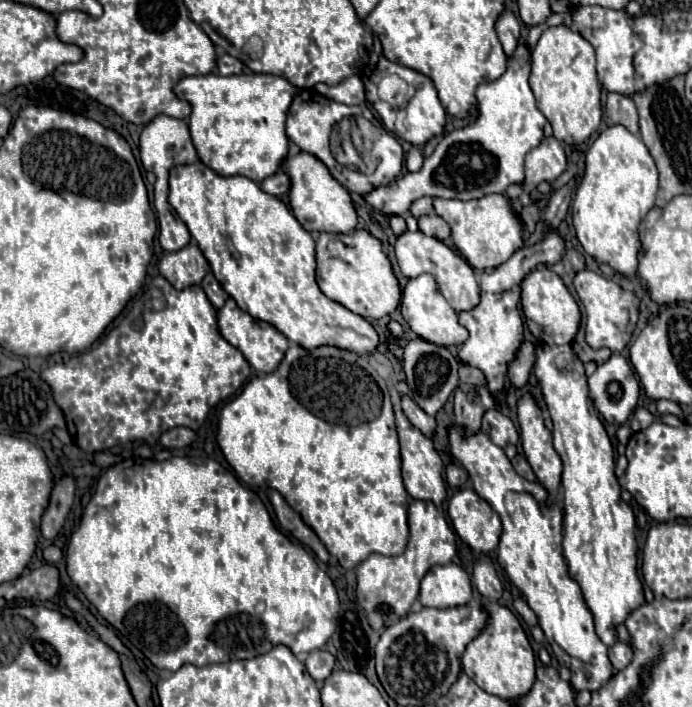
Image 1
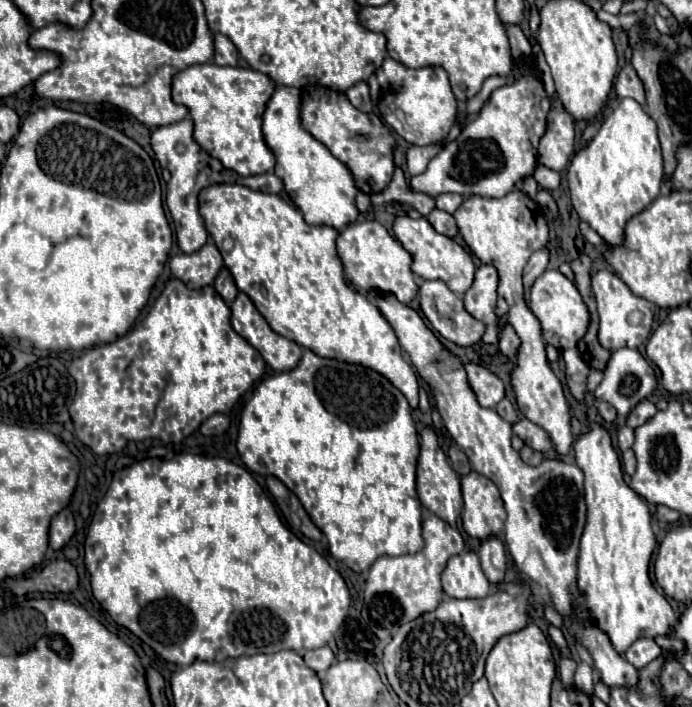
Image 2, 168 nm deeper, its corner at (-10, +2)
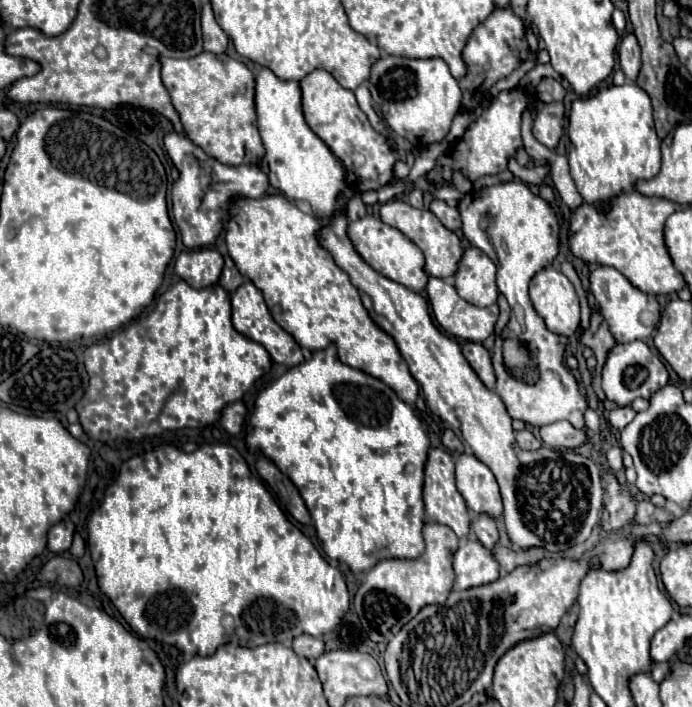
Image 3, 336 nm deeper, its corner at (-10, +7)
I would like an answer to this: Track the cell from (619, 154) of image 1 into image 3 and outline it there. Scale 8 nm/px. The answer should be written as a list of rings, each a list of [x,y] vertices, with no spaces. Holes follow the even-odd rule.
[[[626,83],[622,87],[602,87],[594,95],[584,99],[576,99],[570,107],[570,123],[568,123],[568,139],[570,139],[570,177],[584,197],[586,203],[606,203],[622,193],[628,193],[636,187],[638,181],[648,181],[660,171],[660,139],[654,129],[652,105],[650,97],[636,85]]]

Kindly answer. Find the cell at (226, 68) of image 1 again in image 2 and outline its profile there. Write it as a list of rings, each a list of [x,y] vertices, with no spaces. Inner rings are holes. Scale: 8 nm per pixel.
[[[214,34],[214,62],[218,66],[236,66],[238,64],[236,46],[222,34]]]

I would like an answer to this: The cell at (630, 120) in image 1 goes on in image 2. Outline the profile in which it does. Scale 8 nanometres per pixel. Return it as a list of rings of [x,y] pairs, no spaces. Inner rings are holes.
[[[630,62],[620,70],[620,74],[616,78],[616,94],[618,94],[618,98],[630,96],[640,104],[646,102],[644,100],[644,86],[642,86],[642,82],[640,82],[640,78]]]

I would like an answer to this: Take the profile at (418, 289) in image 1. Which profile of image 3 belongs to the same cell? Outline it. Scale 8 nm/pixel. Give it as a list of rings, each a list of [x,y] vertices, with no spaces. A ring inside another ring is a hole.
[[[438,277],[428,279],[426,293],[436,321],[446,333],[474,343],[482,343],[492,335],[498,319],[496,305],[486,309],[490,317],[478,317],[478,307],[464,301],[452,283]]]

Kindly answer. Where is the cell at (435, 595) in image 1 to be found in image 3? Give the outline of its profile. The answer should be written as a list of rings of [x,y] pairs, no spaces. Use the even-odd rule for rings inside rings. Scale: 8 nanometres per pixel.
[[[468,539],[454,553],[454,575],[454,589],[462,591],[496,581],[500,577],[500,567],[492,551],[484,549],[480,541]]]

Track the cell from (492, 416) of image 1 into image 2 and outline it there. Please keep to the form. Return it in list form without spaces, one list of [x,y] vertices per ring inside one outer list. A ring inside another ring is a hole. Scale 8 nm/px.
[[[522,418],[522,420],[520,420],[518,424],[514,424],[512,428],[514,428],[514,434],[518,434],[518,436],[524,440],[524,444],[532,446],[534,450],[548,452],[548,450],[554,448],[554,444],[552,444],[552,440],[548,438],[548,434],[546,434],[540,426],[532,424],[532,422],[526,420],[526,418]]]

